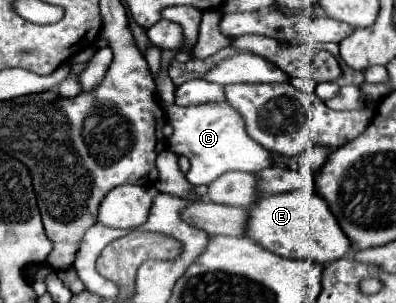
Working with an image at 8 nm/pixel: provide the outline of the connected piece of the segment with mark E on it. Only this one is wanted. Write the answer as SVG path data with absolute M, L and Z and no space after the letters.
M293 190L285 194L265 194L249 210L247 238L265 250L285 258L307 258L319 264L343 258L353 250L353 242L331 214L327 202L315 190Z

